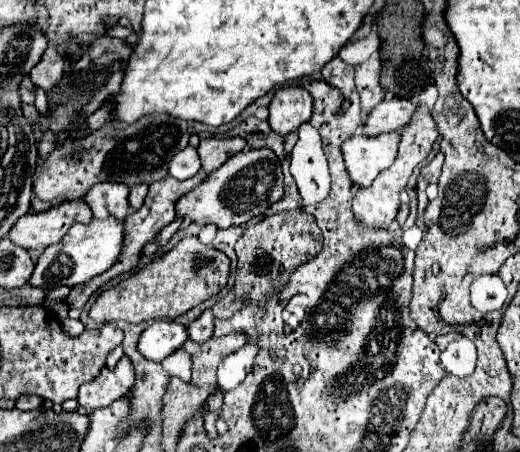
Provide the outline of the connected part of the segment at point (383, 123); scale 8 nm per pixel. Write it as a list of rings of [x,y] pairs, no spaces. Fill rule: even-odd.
[[[390,98],[380,102],[370,114],[368,122],[364,124],[366,136],[378,136],[384,132],[400,132],[404,124],[412,118],[412,112],[416,112],[416,104],[412,104],[406,98]]]

